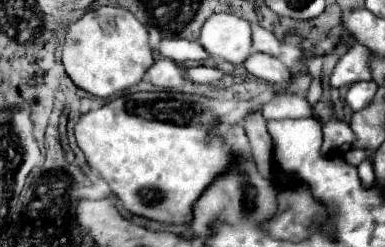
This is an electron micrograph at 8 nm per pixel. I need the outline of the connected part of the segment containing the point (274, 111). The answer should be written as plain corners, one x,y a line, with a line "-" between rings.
281,93
275,95
273,101
263,105
263,117
265,119
299,119
299,117
311,117
309,103
303,95
293,93

